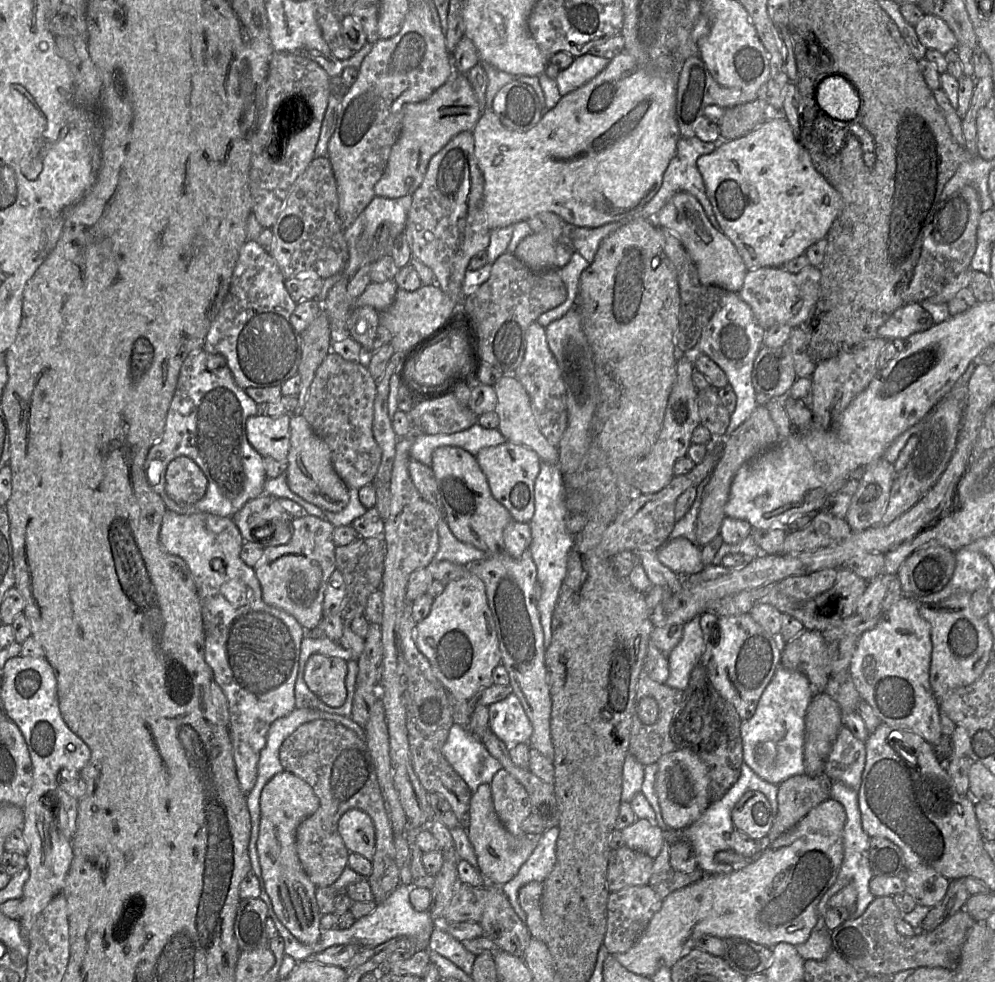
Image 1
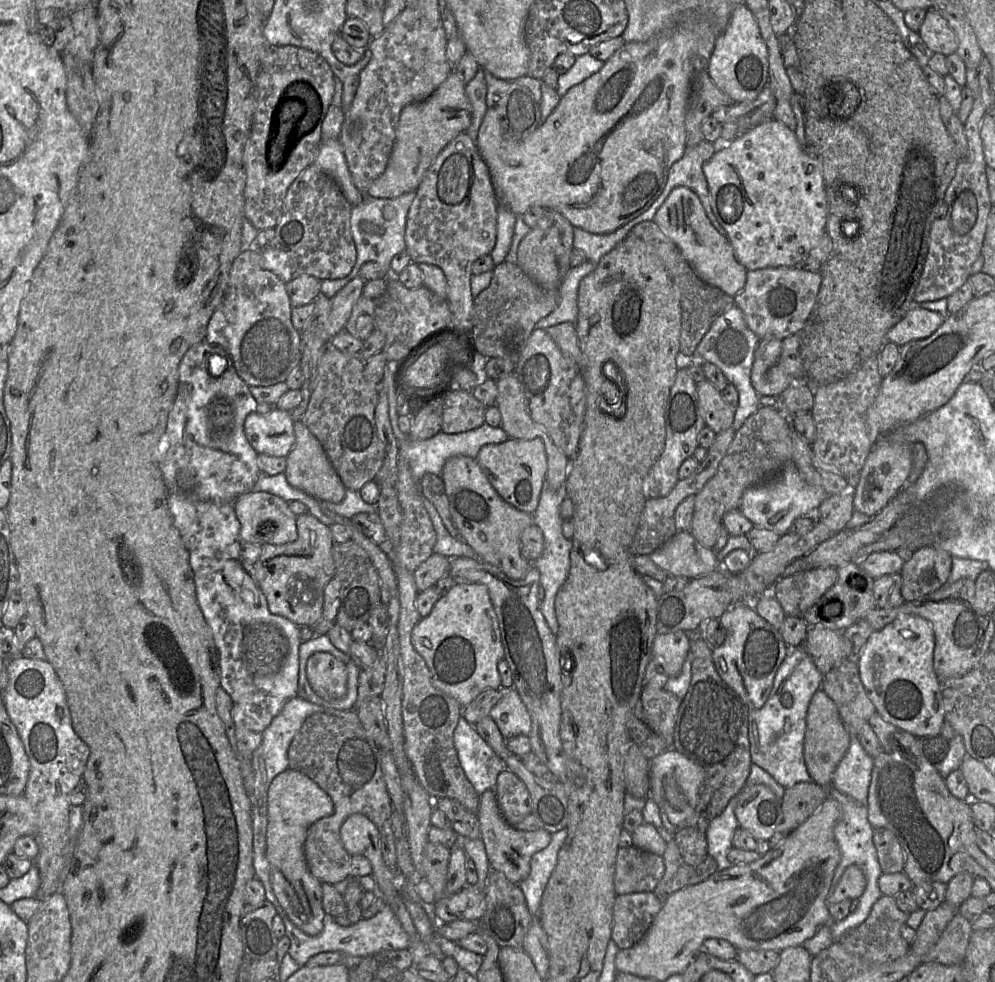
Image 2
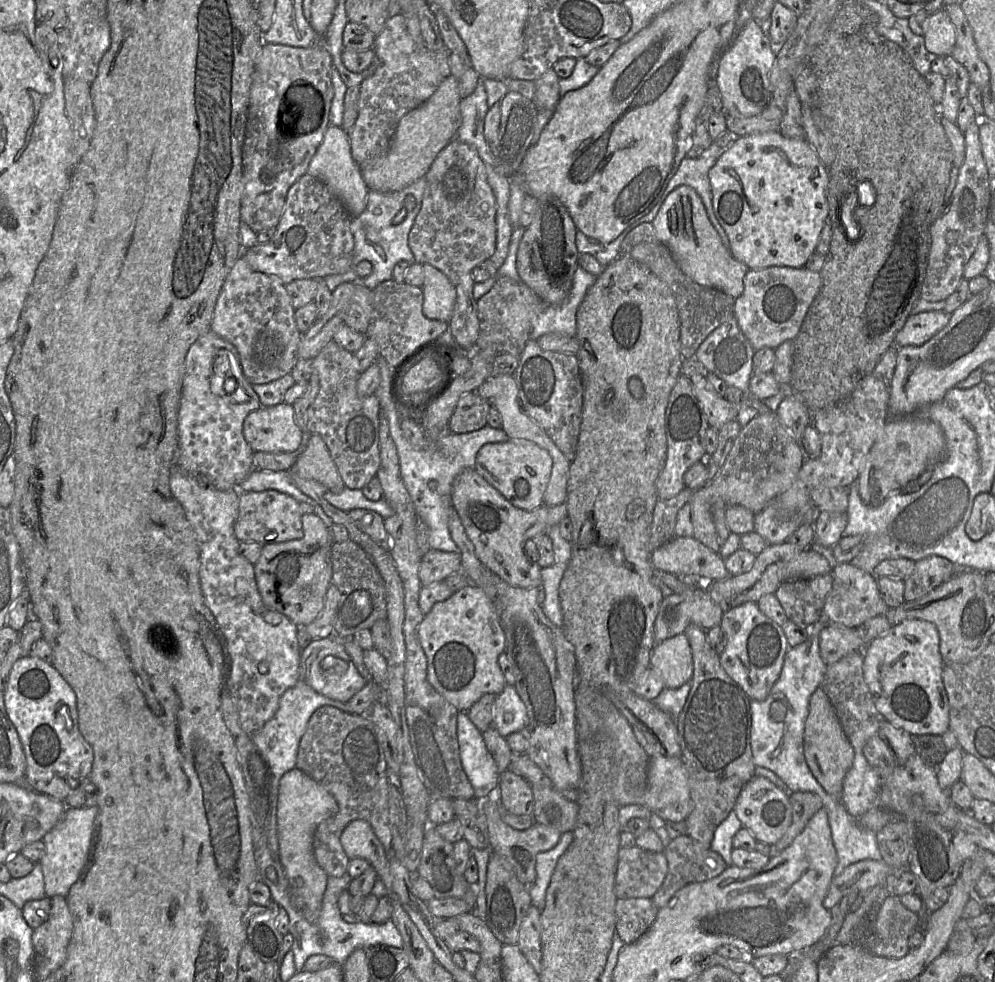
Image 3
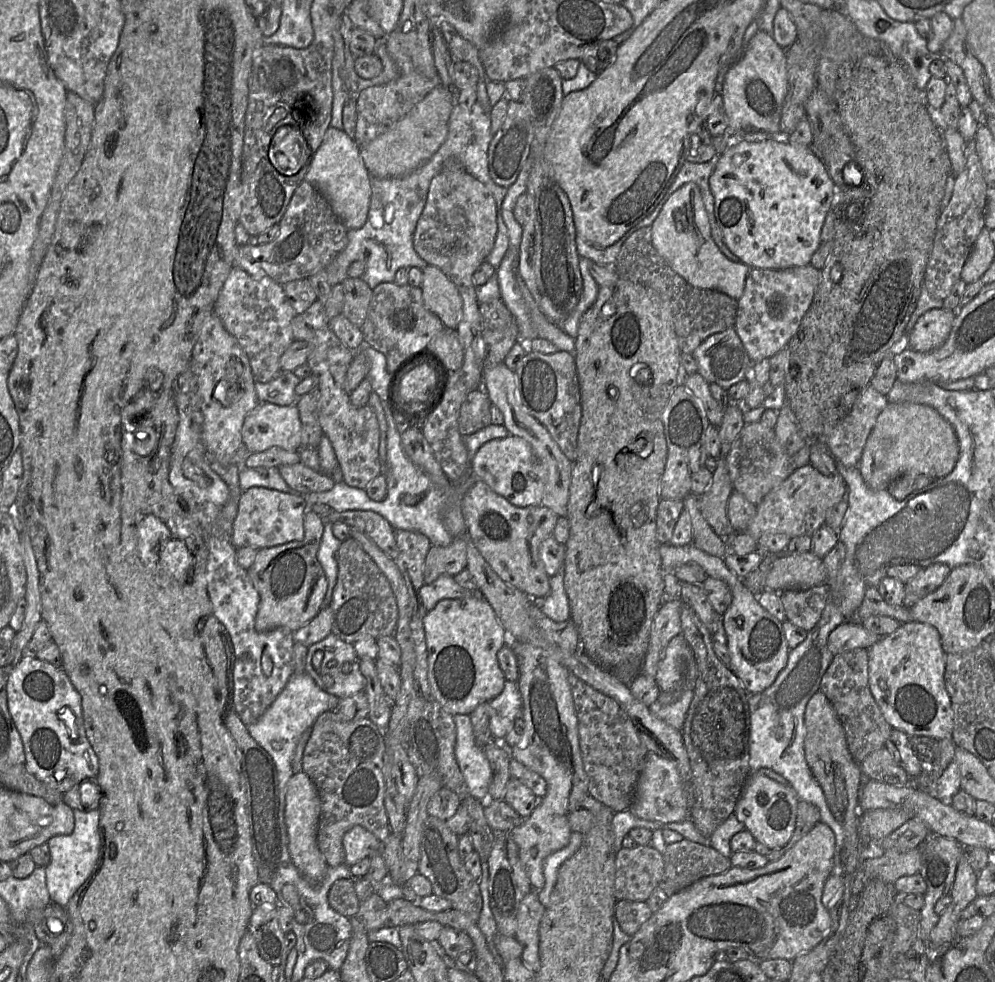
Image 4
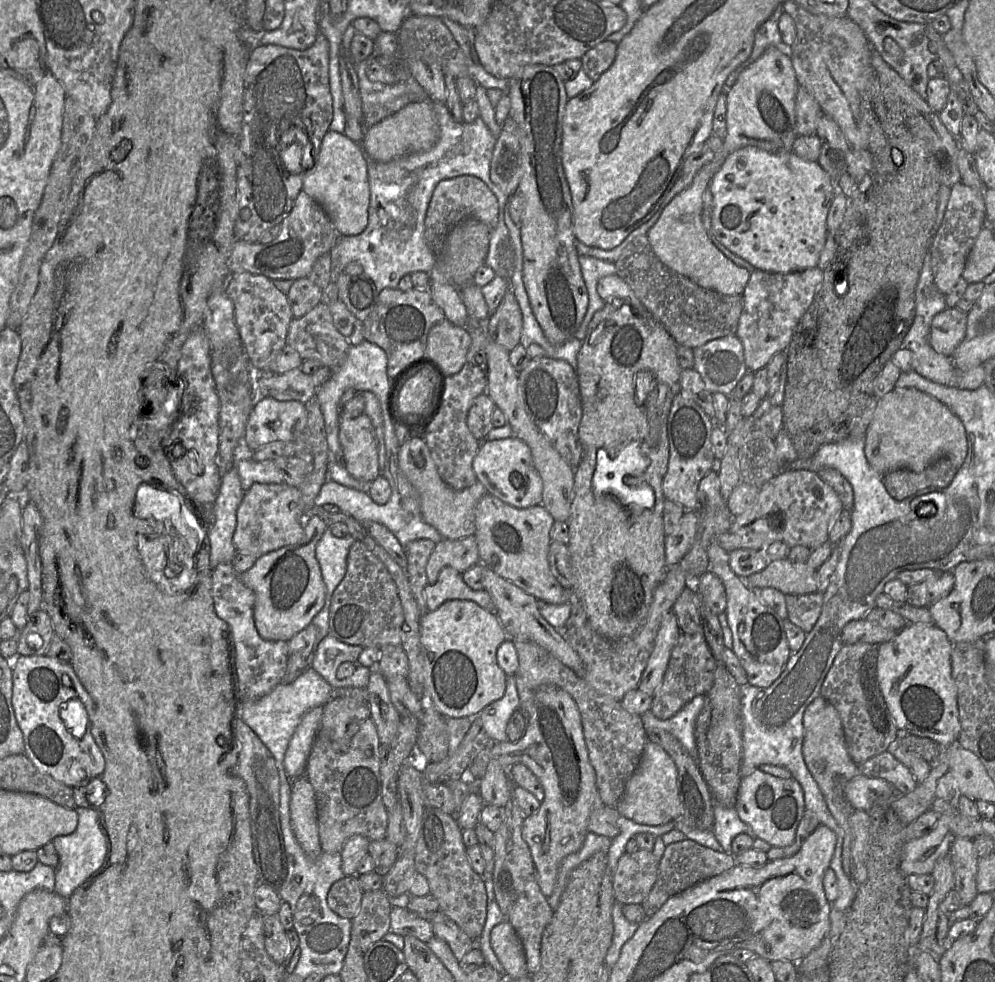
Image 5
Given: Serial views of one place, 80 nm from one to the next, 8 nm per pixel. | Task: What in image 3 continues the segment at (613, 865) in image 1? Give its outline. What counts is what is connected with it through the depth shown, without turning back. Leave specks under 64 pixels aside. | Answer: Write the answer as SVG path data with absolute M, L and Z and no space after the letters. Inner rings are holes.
M638 846L620 848L614 881L618 899L651 898L661 886L668 871L662 852Z

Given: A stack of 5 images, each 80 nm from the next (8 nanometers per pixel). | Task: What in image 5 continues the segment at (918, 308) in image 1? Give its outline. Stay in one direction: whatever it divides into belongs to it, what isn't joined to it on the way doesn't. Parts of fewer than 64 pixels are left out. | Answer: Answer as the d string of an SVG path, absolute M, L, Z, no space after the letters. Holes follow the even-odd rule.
M946 308L932 320L929 343L939 354L951 357L966 334L967 313Z

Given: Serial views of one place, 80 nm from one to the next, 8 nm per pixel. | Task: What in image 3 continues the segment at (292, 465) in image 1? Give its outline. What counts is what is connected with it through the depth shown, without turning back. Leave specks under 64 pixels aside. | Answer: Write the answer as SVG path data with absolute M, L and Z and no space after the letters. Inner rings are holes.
M319 434L309 435L307 445L297 455L290 471L299 477L320 482L332 493L340 493L345 487L329 450Z

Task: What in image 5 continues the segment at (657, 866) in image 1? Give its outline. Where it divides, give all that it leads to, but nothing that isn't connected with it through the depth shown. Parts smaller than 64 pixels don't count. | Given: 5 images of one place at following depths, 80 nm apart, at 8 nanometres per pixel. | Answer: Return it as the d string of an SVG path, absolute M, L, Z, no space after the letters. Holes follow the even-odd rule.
M690 839L667 845L659 863L657 880L642 903L646 917L651 917L658 912L672 896L703 880L722 874L735 864L735 857L732 854L715 851Z

